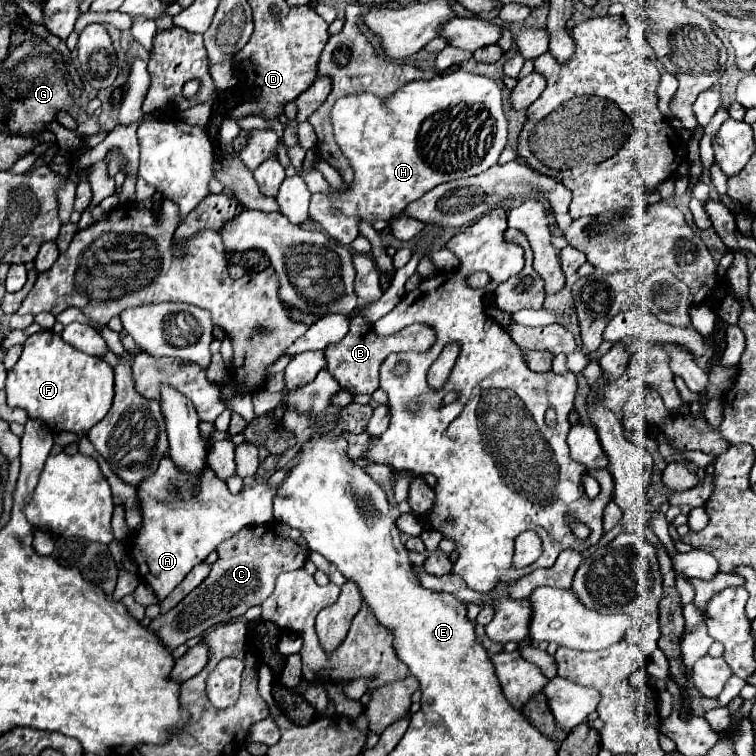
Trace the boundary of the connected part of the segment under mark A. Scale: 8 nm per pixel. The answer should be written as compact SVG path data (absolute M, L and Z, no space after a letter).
M163 457L155 475L137 487L143 527L133 535L129 553L139 565L139 577L149 583L163 601L195 565L203 563L205 557L217 549L219 543L247 525L273 521L273 497L277 495L277 489L279 485L259 483L253 489L243 489L233 495L225 481L215 477L207 467L201 473L199 495L193 495L193 479L187 473L181 473L169 457Z

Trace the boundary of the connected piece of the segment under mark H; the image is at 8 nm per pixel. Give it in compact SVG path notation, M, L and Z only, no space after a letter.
M463 69L441 73L433 79L411 81L387 99L379 99L373 93L345 95L333 105L329 119L333 137L353 167L355 179L353 183L345 185L343 191L333 189L333 195L311 195L309 219L317 221L325 233L341 245L353 243L353 239L359 235L361 221L367 221L369 225L373 225L377 219L389 221L393 215L399 215L411 201L417 201L433 187L487 171L497 163L503 147L507 145L507 119L503 113L501 85L485 75L469 73Z

